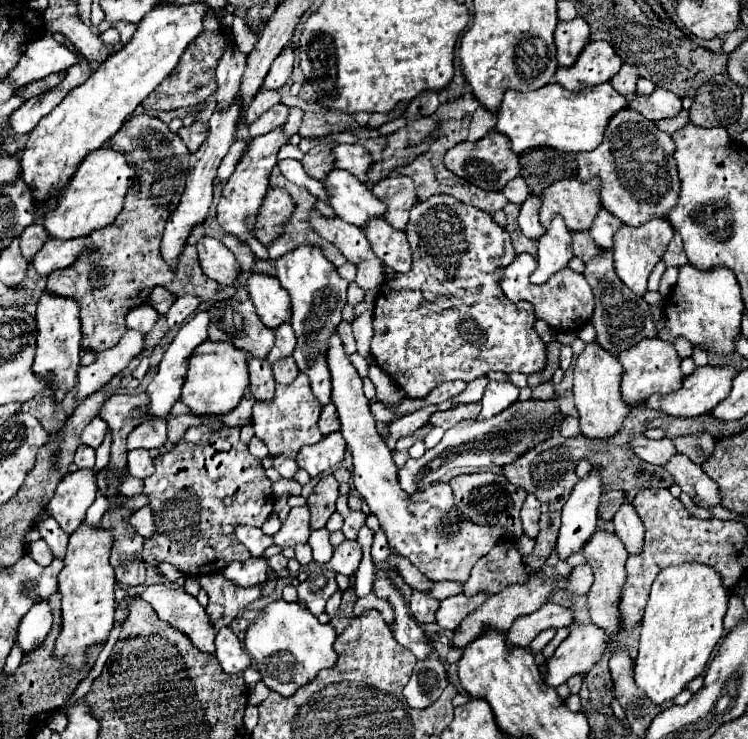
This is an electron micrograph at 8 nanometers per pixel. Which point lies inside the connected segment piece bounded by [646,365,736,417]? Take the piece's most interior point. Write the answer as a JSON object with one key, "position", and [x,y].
{"position":[703,390]}

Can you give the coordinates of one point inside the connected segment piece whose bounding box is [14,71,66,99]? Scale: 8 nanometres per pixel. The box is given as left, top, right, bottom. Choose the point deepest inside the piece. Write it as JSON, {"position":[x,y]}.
{"position":[45,84]}

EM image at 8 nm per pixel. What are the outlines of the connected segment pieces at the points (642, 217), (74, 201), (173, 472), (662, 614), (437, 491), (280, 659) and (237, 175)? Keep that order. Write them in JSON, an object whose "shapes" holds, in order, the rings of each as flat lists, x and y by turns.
{"shapes":[[[620,109,618,113,614,113,610,117,602,143,594,151,576,153,578,177,582,181,586,181,588,177,598,175,602,179,602,185,600,185,602,205,608,211,612,211,622,223,638,227,644,221,648,221,650,217,666,217,668,209,672,209,672,205,676,205,680,179,678,179,678,173,676,173,676,163,674,163,674,157,672,157,672,149,674,149,674,145,672,145,672,137,668,133,660,131,652,121,648,121,640,113,636,113,632,109]],[[110,147,96,149,88,153,80,165,76,167,70,181,64,189,54,197,54,209,48,207,42,219,44,229,52,239,74,239,92,233,94,229,102,229,102,225,110,225,122,209,124,195,134,181,134,169,126,163,126,157,120,151]],[[206,425,204,427,190,427,184,433,184,437,174,445,174,449,170,453,162,453,162,455,158,455,154,459,156,471,148,479,144,479,144,493,148,495,148,499,150,499,148,505,150,505,152,513,154,513,154,535,148,537,148,539,144,539,144,549,142,549,142,559,146,563,156,565,156,563,166,561,166,563,178,567,184,575,206,575,206,573,220,573,220,569,224,569,224,565,228,565,228,561,246,561,246,559,250,559,248,549,244,549,236,541,236,537,232,537,232,527,236,527,236,525,254,525,254,527,260,527,268,519,268,515,272,513,274,495,272,495,272,489,270,489,272,487,272,481,264,475,264,467,262,467,260,459,256,459,256,457,250,455,248,445,240,441,238,433,240,433,240,427,226,427,226,425,220,431,212,431]],[[684,563,660,571,640,621,640,645,634,661,634,681,652,703,672,703,696,675,704,673,714,645,722,639,726,607,728,591,712,567]],[[332,331,328,339,326,363,332,377,332,403,338,411,340,433,352,451,354,487,368,503,370,513,380,519,380,527,386,531,388,545,402,557,408,557,410,563,416,565,430,581,450,579,464,583,470,577,470,569,478,557,488,553,504,539,504,529,488,529,458,517,454,495,448,483,430,485,424,491,408,495,398,483,398,467,392,461,392,451,386,447,382,435,376,429,374,415,370,413,370,401,362,391,362,379,348,359,338,331]],[[276,599,268,603,258,619,250,623,246,629,244,645,262,673,262,681,276,693,290,697,298,687,306,685,316,677,320,669,332,667,336,663,336,651,332,643,336,639,336,631,328,623,320,623,304,605,288,603,284,599]],[[274,129,270,133,266,133,264,137,254,137,248,143,248,149,244,151,242,159,236,163,236,169,232,173,232,177,226,181,220,203,218,203,218,223,222,225,222,229,234,237,238,237,240,241,246,241,250,245,250,249,254,251,256,257,260,259,268,259,268,251,266,247,254,237,254,225,256,225,256,215,258,209,262,207,262,201,266,197,268,191,268,179,270,179,270,171,274,169,274,165,278,163,278,149,286,143,286,135,282,129]]]}

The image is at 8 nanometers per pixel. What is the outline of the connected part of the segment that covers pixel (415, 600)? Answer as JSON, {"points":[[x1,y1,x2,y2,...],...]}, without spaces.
{"points":[[414,591,410,599,410,613,418,623,434,623,438,599,430,597,428,591]]}

